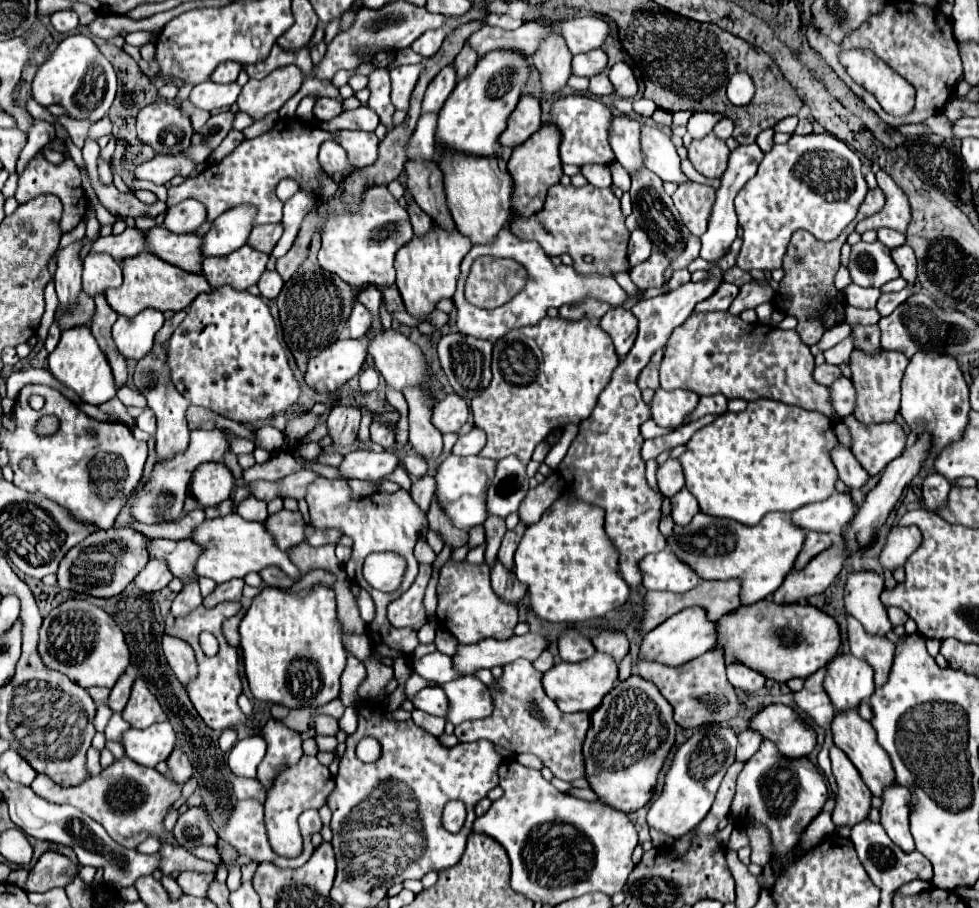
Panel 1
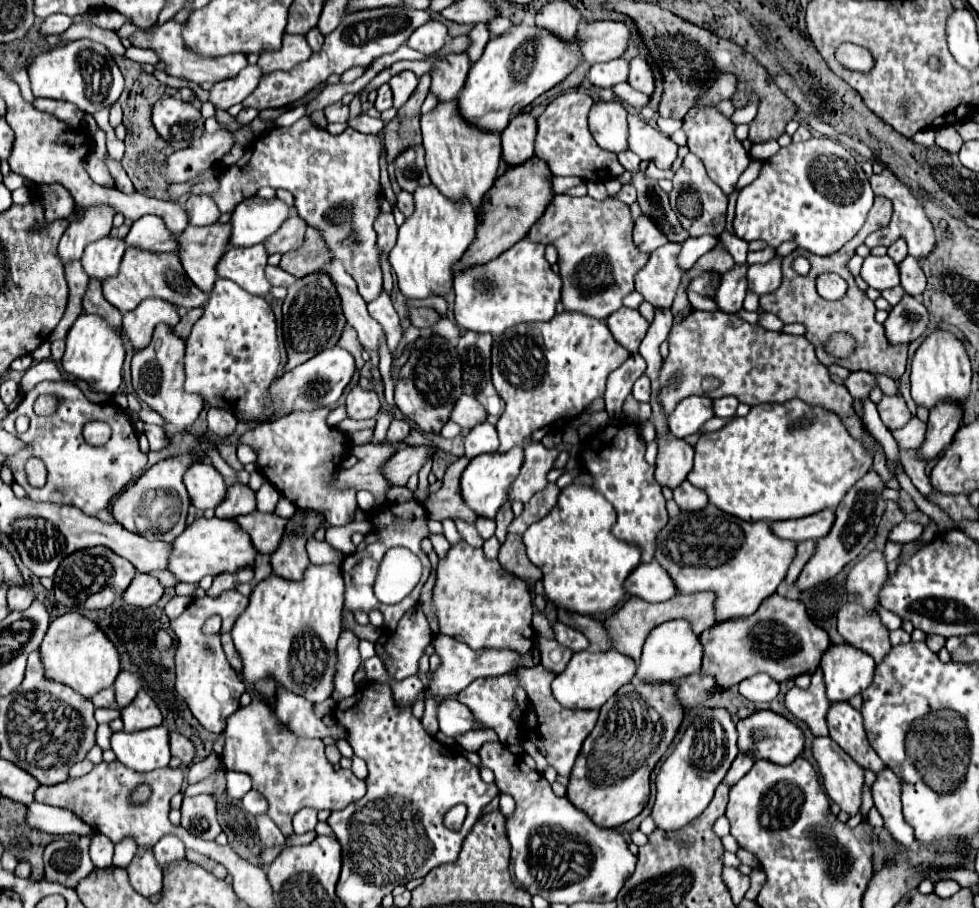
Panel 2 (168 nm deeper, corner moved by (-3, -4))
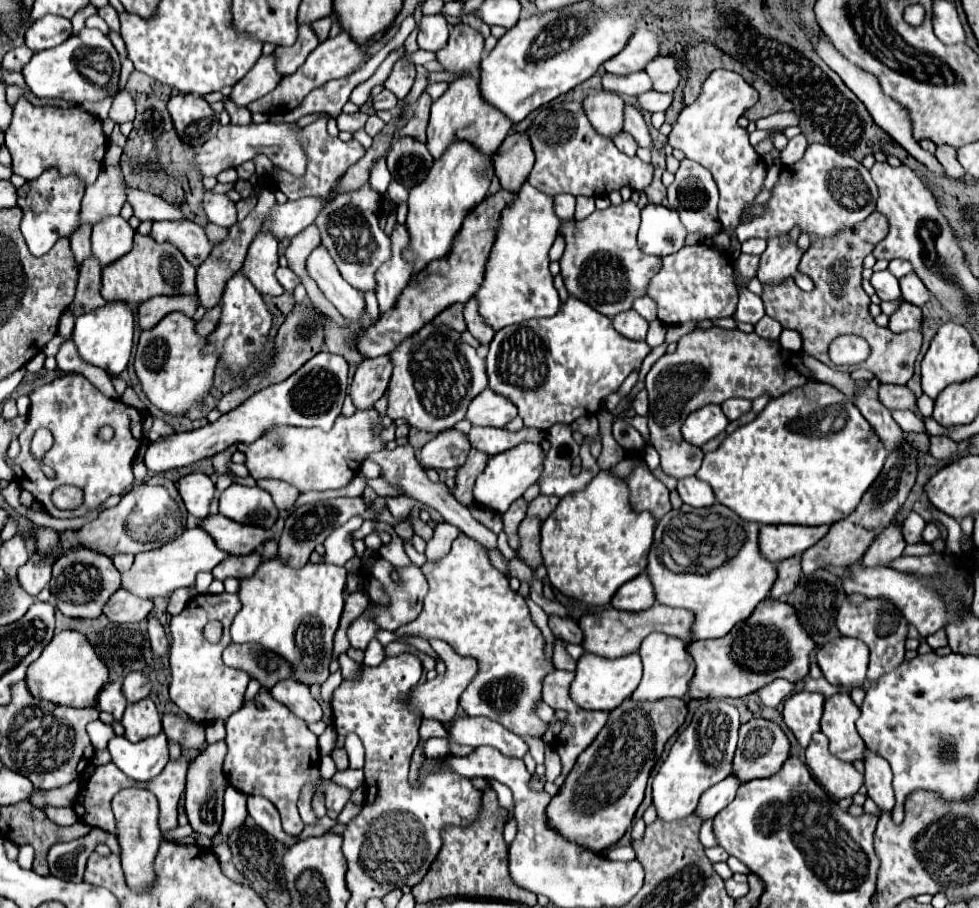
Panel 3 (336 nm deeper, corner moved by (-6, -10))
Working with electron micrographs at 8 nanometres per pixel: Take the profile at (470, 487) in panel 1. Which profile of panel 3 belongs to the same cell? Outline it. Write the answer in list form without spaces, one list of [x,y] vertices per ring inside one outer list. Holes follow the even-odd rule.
[[[518,444],[516,448],[510,448],[508,452],[490,456],[486,470],[478,476],[476,486],[474,486],[474,500],[480,506],[492,508],[496,512],[506,512],[508,506],[518,500],[528,486],[532,486],[542,472],[544,466],[544,452],[540,448],[540,444]]]

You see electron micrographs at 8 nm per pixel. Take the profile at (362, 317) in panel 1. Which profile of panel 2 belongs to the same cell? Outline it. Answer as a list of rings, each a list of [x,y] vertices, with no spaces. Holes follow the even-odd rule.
[[[383,292],[377,300],[373,300],[371,304],[367,304],[367,310],[369,310],[369,316],[375,318],[387,332],[387,346],[389,350],[397,348],[399,342],[401,342],[401,336],[403,336],[403,330],[401,330],[401,324],[399,324],[399,316],[391,304],[391,298],[387,292]]]

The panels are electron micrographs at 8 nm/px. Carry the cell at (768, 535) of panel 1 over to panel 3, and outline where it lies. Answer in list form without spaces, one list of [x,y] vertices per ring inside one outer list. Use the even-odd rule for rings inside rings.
[[[720,502],[708,508],[684,506],[680,510],[670,510],[656,524],[646,572],[648,572],[648,578],[652,580],[652,586],[656,588],[658,604],[672,606],[672,608],[686,608],[686,610],[692,610],[692,614],[696,616],[692,624],[692,642],[726,636],[736,622],[746,620],[752,614],[754,606],[768,596],[776,580],[776,564],[760,556],[758,530],[760,530],[760,524],[742,520],[740,516],[736,516],[736,512],[722,506]],[[664,558],[672,558],[672,564],[666,566]]]

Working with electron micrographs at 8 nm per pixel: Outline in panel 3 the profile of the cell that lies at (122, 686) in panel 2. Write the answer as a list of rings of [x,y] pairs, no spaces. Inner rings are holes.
[[[130,672],[124,678],[122,690],[124,690],[124,696],[128,698],[128,702],[138,702],[152,692],[152,682],[144,672]]]

